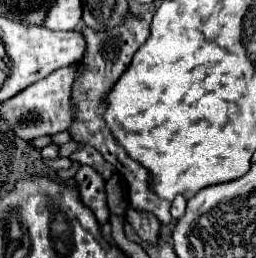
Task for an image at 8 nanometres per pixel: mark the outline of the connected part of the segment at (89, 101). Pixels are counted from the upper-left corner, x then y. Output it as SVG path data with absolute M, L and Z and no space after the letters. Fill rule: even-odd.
M130 16L128 22L124 22L124 26L116 26L114 30L106 30L104 34L96 34L94 30L88 30L86 26L82 28L84 32L84 38L88 42L88 50L86 50L86 56L82 58L82 68L84 68L84 74L76 80L76 86L74 86L74 102L76 102L76 120L74 120L74 126L70 128L74 140L78 142L84 142L84 144L90 144L94 146L122 176L124 180L128 182L128 190L130 190L130 206L136 208L136 210L144 210L144 212L150 212L154 214L164 226L168 226L172 222L172 216L170 216L170 202L168 200L162 200L158 198L152 190L150 190L150 172L136 160L132 160L128 156L128 152L120 146L120 142L116 142L116 138L112 136L112 130L108 128L106 120L104 120L104 110L106 110L106 96L108 92L114 88L114 84L118 82L118 78L126 72L126 68L130 66L132 62L132 56L136 54L136 50L148 40L150 36L150 28L144 20L136 18L136 16Z

